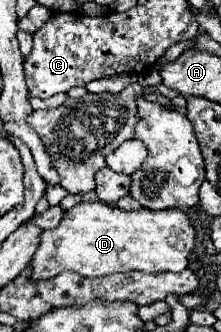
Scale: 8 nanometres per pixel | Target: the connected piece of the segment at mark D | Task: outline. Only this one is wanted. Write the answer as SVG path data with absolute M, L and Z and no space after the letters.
M83 202L67 210L57 228L41 234L41 244L31 258L31 278L49 280L65 270L85 278L133 270L151 274L181 272L191 264L195 236L191 218L183 210L121 210L103 202Z

